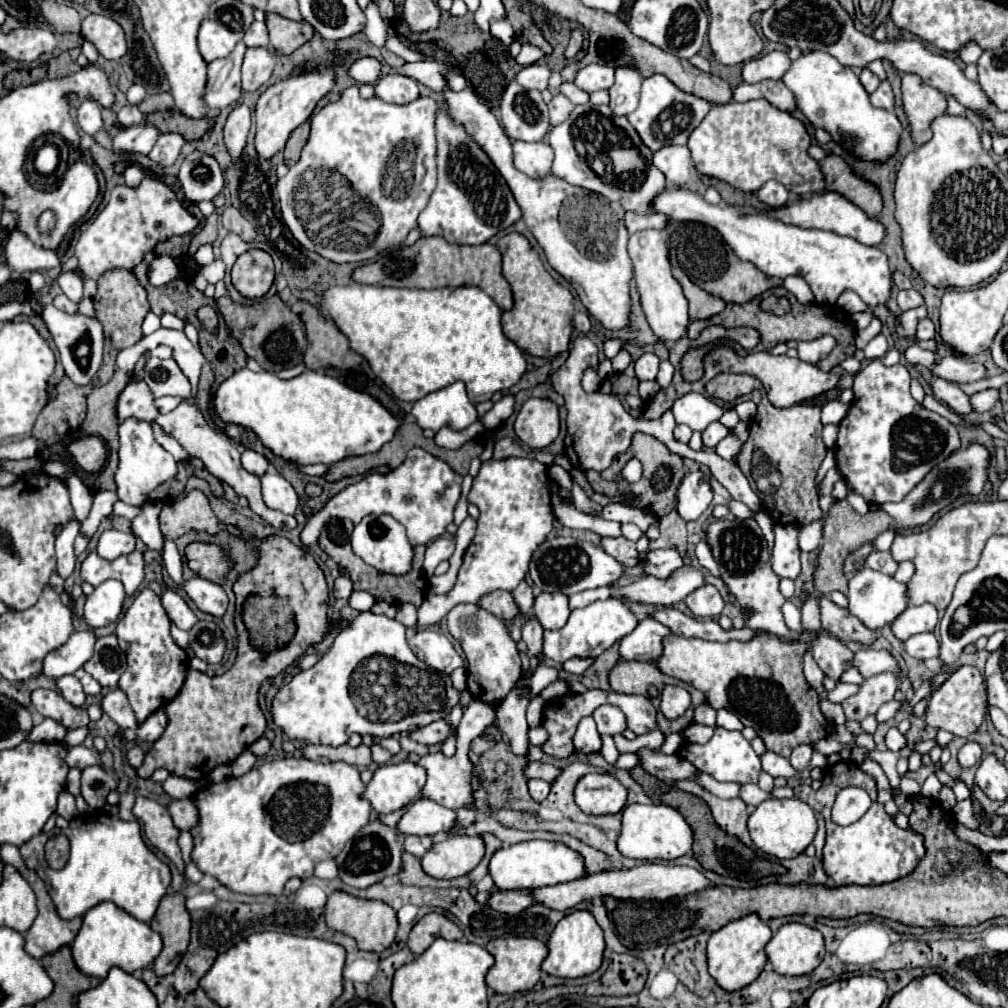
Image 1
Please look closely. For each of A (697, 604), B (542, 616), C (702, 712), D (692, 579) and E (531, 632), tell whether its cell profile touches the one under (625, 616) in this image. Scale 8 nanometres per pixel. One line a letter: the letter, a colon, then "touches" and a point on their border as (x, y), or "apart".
A: apart
B: touches (560, 627)
C: apart
D: touches (597, 600)
E: touches (542, 643)

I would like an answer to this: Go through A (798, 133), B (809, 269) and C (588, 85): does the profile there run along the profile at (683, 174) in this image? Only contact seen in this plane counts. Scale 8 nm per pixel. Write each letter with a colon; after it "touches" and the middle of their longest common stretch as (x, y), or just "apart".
A: touches (691, 157)
B: touches (677, 186)
C: apart

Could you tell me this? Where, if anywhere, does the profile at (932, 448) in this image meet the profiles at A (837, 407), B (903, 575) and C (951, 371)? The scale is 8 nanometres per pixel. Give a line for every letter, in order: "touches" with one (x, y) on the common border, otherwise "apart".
A: touches (844, 415)
B: apart
C: apart

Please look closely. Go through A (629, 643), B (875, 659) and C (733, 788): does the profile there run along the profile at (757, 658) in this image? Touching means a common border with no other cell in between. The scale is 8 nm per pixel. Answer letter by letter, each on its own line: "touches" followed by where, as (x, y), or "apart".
A: touches (663, 646)
B: touches (852, 660)
C: apart

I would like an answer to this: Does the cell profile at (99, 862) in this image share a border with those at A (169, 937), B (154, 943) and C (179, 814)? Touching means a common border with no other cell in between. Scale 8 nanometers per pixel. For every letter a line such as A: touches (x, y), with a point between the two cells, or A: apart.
A: touches (158, 905)
B: touches (117, 907)
C: apart

